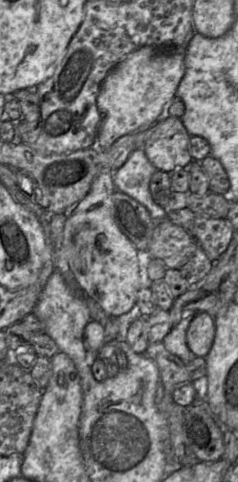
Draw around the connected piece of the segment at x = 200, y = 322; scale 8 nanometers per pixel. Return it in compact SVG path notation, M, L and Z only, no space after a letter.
M205 312L197 313L186 332L190 351L196 357L205 358L213 345L214 337L214 317Z

